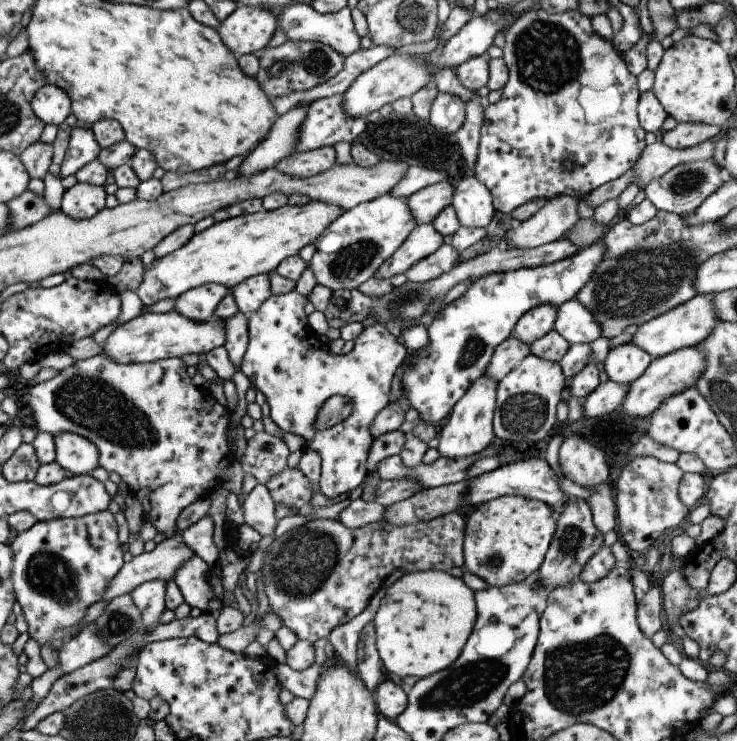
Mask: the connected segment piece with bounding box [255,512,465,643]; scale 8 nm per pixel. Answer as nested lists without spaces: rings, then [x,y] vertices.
[[[464,512],[448,513],[415,524],[367,524],[357,529],[345,528],[339,520],[313,519],[291,528],[267,546],[262,566],[255,573],[261,577],[269,610],[282,626],[295,637],[314,643],[326,639],[329,632],[363,612],[371,597],[393,571],[444,571],[463,565],[462,539],[465,527]]]

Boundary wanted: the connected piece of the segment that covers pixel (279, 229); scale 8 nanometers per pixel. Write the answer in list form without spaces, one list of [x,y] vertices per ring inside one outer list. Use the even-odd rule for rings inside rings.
[[[310,200],[309,203],[303,204],[303,206],[289,206],[286,204],[273,211],[262,209],[257,213],[240,215],[222,222],[214,222],[203,232],[193,234],[181,248],[177,248],[177,250],[173,250],[165,256],[155,256],[151,263],[143,266],[145,268],[142,268],[141,284],[139,284],[135,295],[147,307],[157,301],[165,300],[165,298],[175,299],[183,292],[203,284],[221,284],[230,291],[239,282],[243,282],[251,276],[271,273],[281,260],[289,258],[289,256],[295,256],[303,246],[312,245],[315,238],[327,228],[327,224],[331,224],[337,216],[340,216],[338,207],[323,204],[323,202],[317,202],[317,200]]]

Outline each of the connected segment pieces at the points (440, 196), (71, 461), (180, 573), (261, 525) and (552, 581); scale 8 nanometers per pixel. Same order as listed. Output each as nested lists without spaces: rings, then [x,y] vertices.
[[[446,181],[437,182],[407,196],[405,204],[416,225],[429,224],[445,206],[451,205],[451,194],[452,187]]]
[[[61,433],[53,437],[53,443],[54,462],[66,474],[87,475],[97,468],[99,452],[89,440],[73,433]]]
[[[193,554],[185,564],[175,570],[172,582],[177,586],[184,603],[191,609],[197,608],[201,613],[216,615],[221,609],[221,599],[213,594],[209,586],[207,576],[210,573],[211,569],[205,562]]]
[[[256,484],[249,494],[240,497],[244,524],[253,528],[261,537],[274,534],[277,520],[274,516],[273,500],[266,486]]]
[[[570,496],[563,510],[556,515],[556,528],[549,547],[539,566],[537,582],[544,589],[550,590],[568,583],[574,576],[579,576],[585,562],[602,546],[602,534],[593,526],[588,504],[584,500]]]

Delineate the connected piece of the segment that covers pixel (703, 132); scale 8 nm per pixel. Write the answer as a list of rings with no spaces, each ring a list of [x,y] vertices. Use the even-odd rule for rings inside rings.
[[[685,122],[678,123],[672,130],[659,137],[668,148],[681,149],[696,146],[705,140],[716,140],[721,131],[721,128],[714,125]]]

